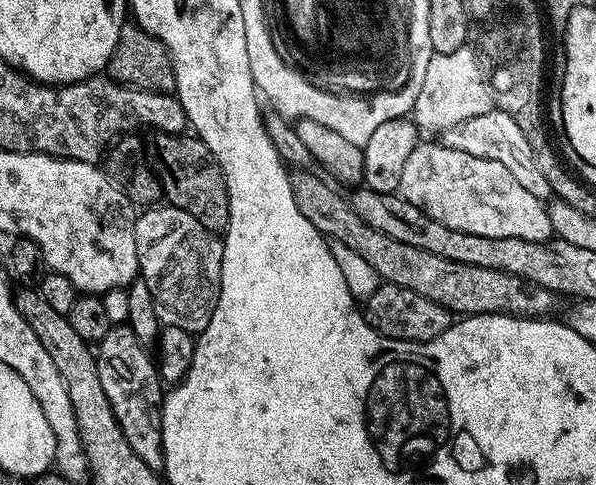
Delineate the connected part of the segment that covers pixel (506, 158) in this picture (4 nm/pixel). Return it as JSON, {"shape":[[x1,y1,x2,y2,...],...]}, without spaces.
{"shape":[[494,107,484,115,474,116,465,123,455,124,454,127,442,131,440,139,444,145,452,150,464,151,468,155,475,155,478,158,491,159,496,163,502,163,514,176,518,178,525,177,528,188,537,197,544,199,549,196,548,183,539,173,533,155,533,148,530,147,530,141,525,132,518,126,510,111]]}

